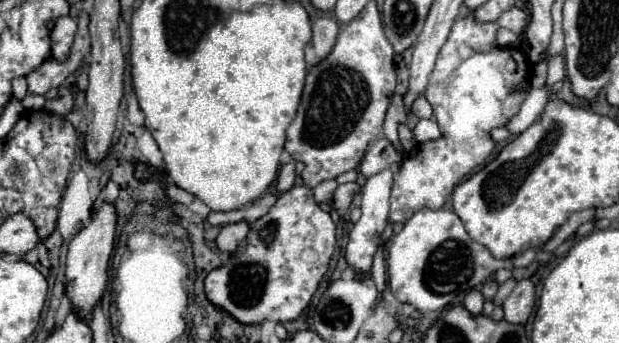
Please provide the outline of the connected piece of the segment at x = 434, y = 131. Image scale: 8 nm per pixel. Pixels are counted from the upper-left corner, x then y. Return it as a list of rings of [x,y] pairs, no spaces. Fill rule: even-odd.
[[[419,119],[419,123],[413,129],[413,135],[421,143],[421,141],[439,139],[441,137],[441,131],[439,131],[439,127],[437,127],[437,123],[433,119]]]

